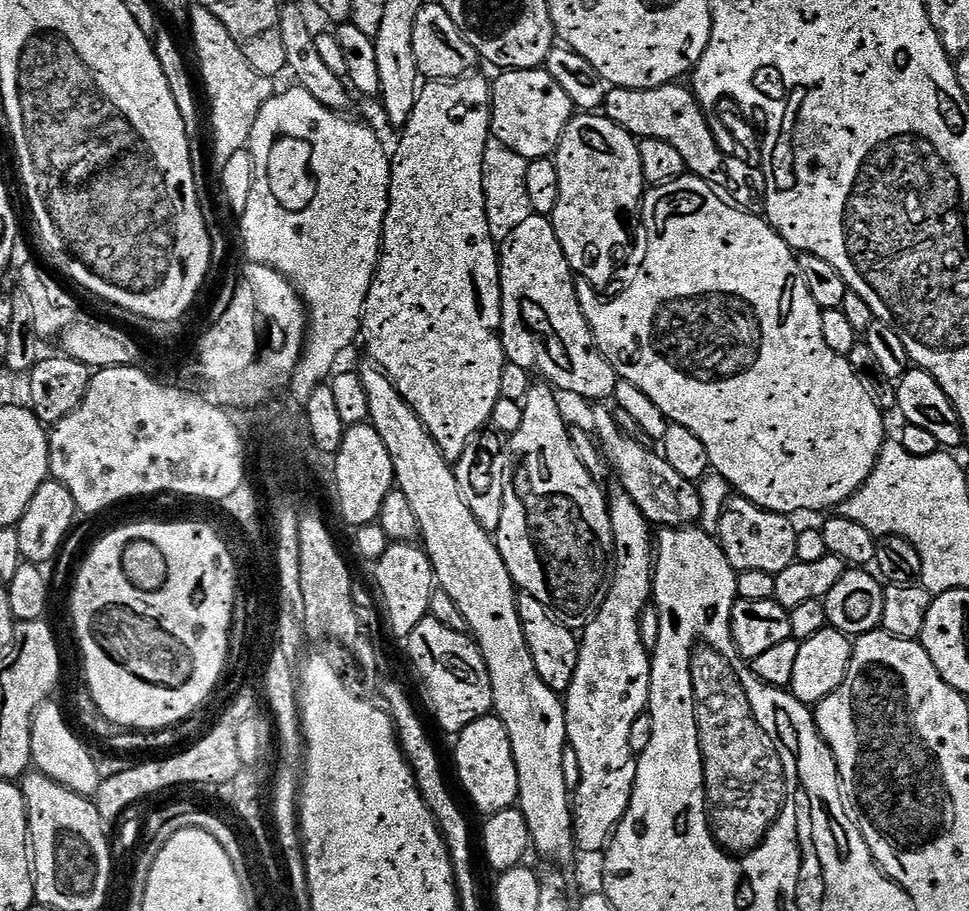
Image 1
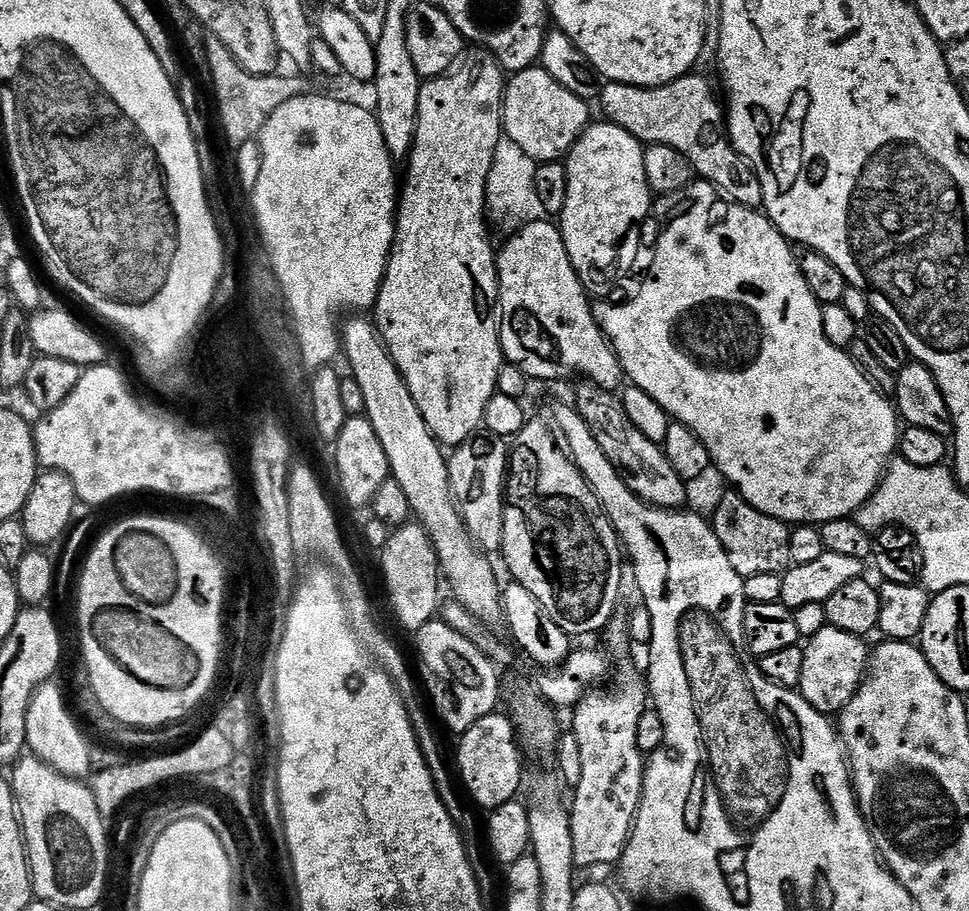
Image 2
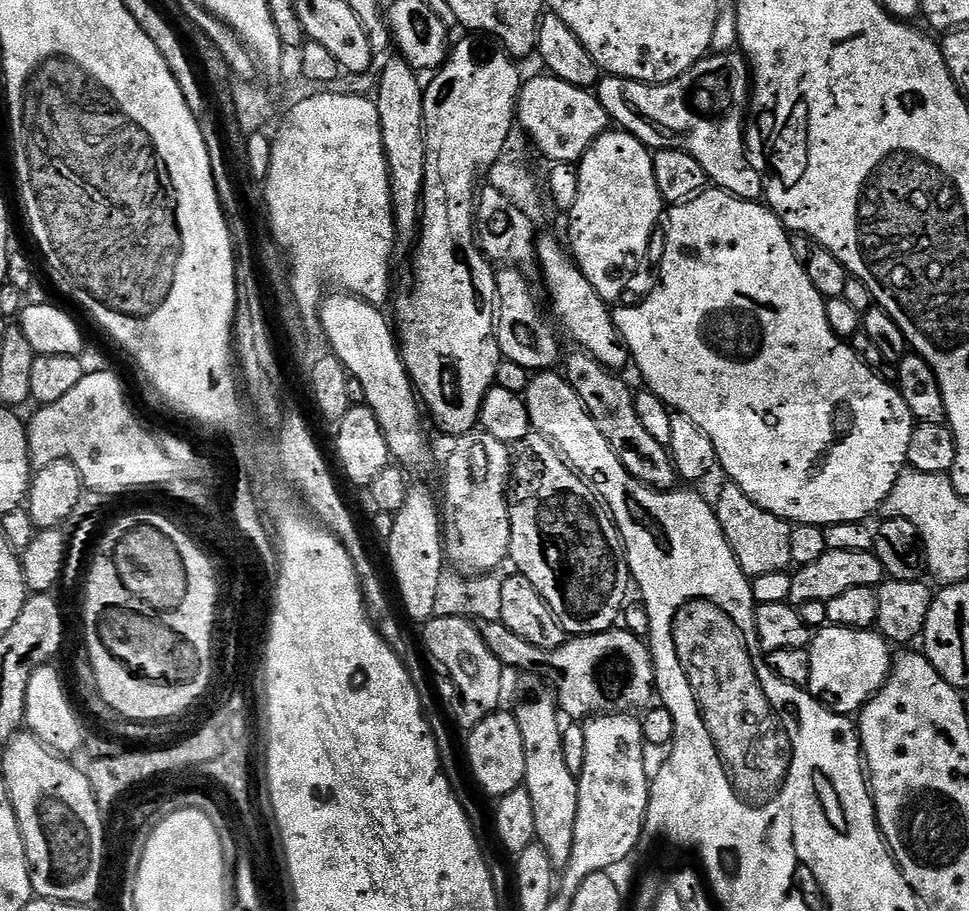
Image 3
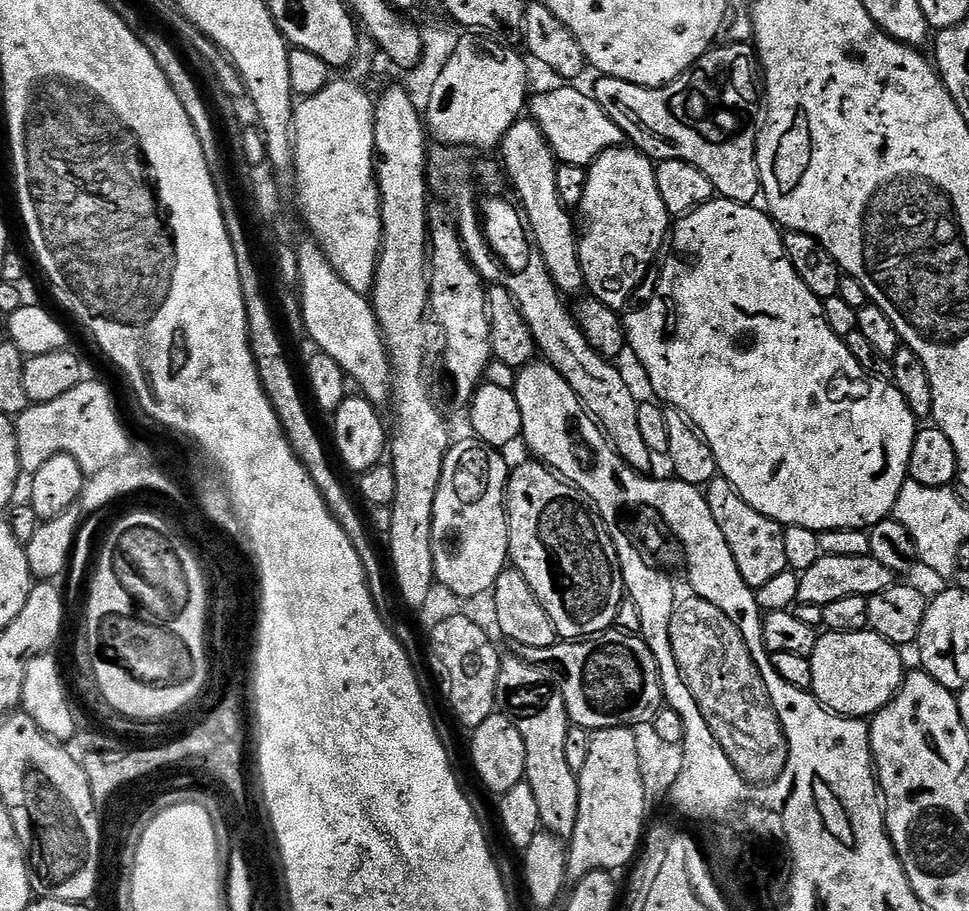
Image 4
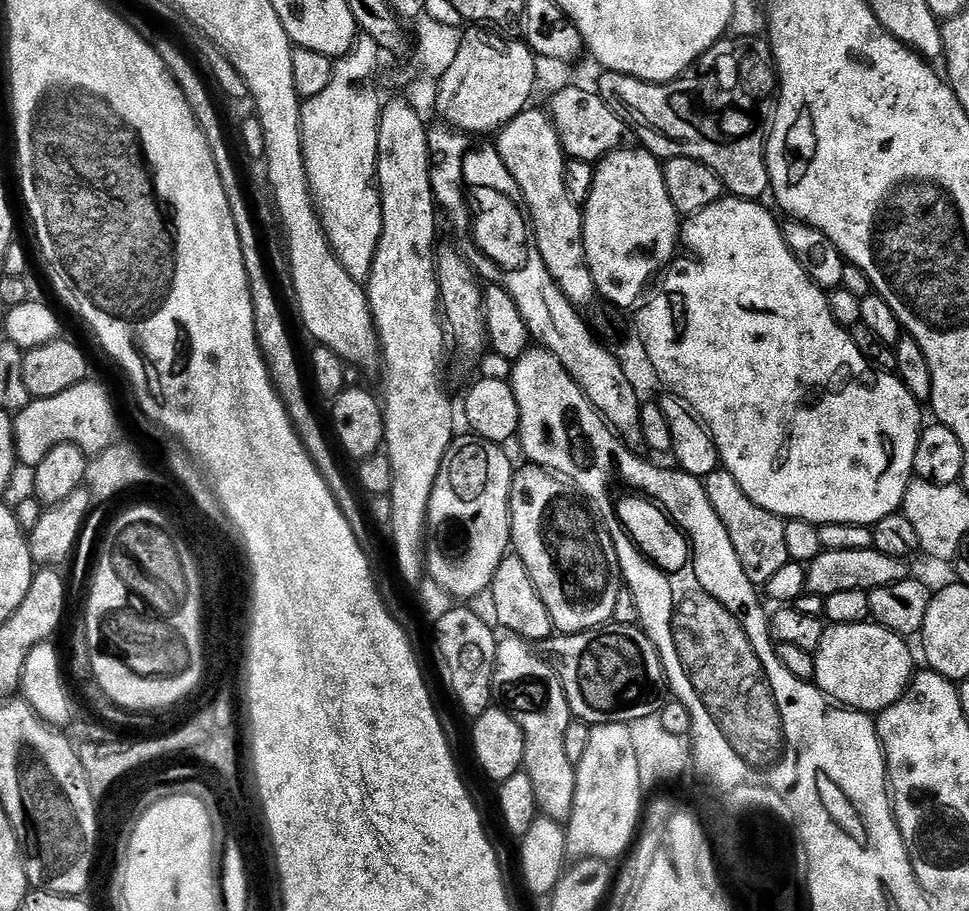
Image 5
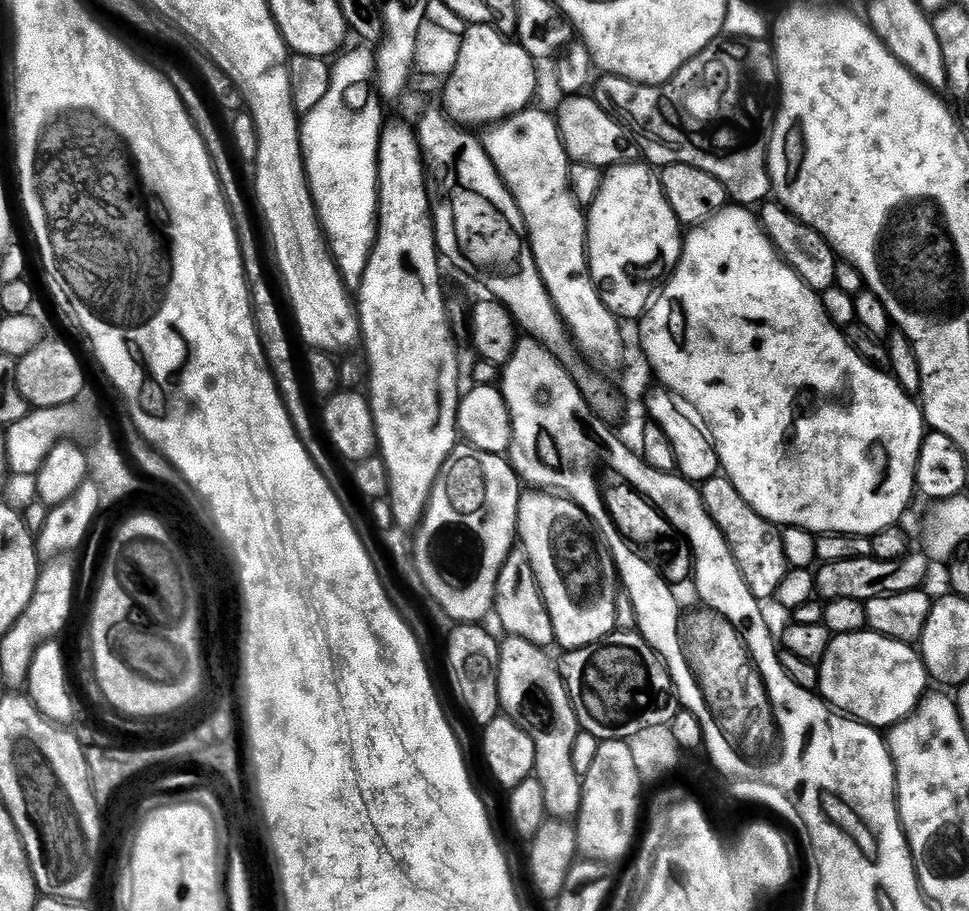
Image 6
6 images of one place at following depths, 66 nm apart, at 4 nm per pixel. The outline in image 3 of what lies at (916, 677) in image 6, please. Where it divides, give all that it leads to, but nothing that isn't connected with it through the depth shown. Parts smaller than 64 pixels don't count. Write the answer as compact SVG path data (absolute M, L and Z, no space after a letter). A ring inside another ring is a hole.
M825 626L811 637L807 649L810 662L807 691L831 712L851 717L887 682L894 659L891 650L889 641L879 631Z

